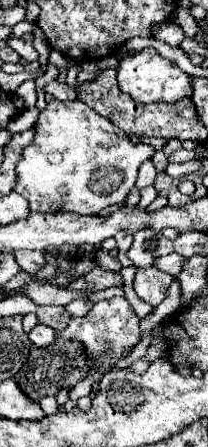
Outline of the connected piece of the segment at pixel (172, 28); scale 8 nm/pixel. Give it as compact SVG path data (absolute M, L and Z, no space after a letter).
M165 22L159 26L153 26L153 38L167 42L169 46L179 46L185 38L185 32L175 22Z

